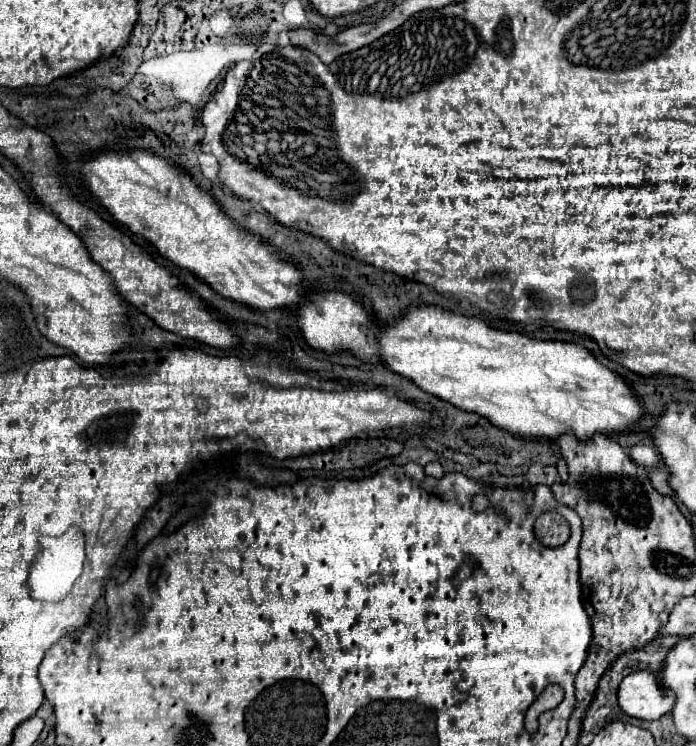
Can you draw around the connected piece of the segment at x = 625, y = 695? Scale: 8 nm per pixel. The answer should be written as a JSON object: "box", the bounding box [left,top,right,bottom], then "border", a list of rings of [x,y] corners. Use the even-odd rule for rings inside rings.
{"box":[619,670,675,720],"border":[[[641,670],[629,674],[619,686],[619,708],[639,720],[657,720],[675,706],[675,694],[665,690],[657,672]]]}

